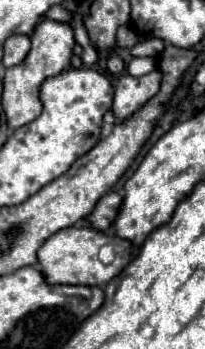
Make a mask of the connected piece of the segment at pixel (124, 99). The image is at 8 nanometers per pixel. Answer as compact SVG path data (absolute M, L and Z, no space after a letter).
M153 70L139 78L123 74L115 88L115 102L113 102L115 118L117 120L129 118L135 110L139 110L147 100L151 100L159 92L159 86L161 86L159 70Z

